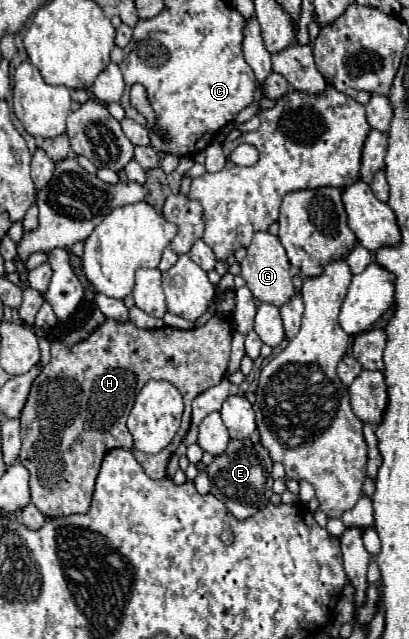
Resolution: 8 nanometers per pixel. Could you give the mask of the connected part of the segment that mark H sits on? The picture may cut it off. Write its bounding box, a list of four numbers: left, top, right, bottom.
[20,291,234,519]

